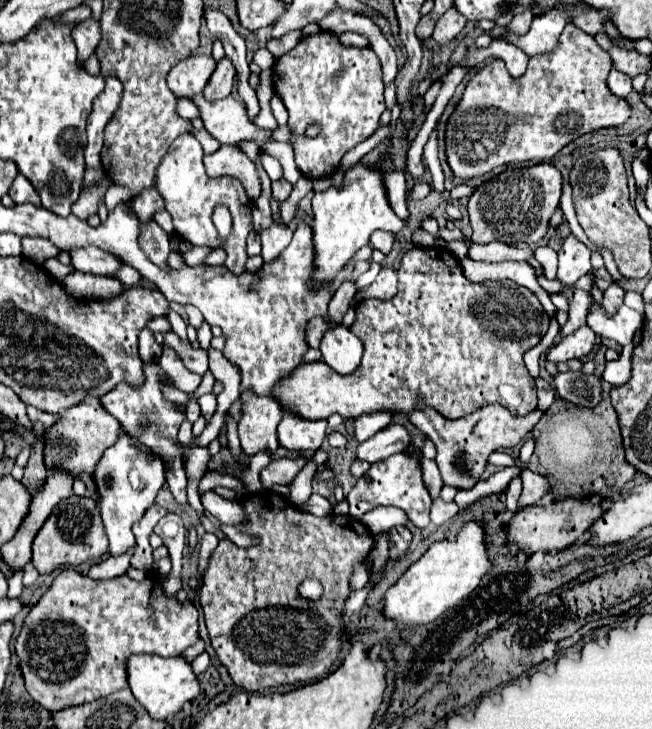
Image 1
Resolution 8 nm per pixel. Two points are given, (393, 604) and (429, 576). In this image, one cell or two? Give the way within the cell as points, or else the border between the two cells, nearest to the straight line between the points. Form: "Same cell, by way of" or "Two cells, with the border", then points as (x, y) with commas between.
Same cell, by way of (410, 589)

